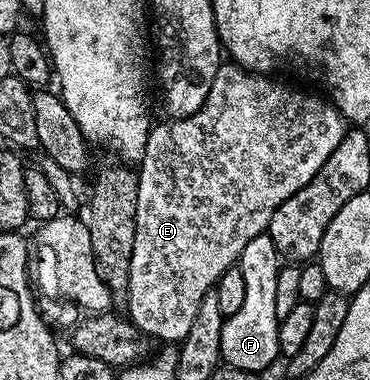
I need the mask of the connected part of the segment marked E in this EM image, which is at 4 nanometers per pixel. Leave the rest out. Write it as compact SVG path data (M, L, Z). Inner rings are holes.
M223 62L220 63L217 70L217 78L213 78L213 86L209 86L209 98L205 98L201 110L188 116L168 119L166 121L168 124L156 123L152 127L149 138L145 142L145 154L137 164L139 189L137 190L137 210L135 211L135 237L133 238L133 258L129 262L129 286L125 301L128 312L126 315L131 323L138 326L146 336L150 336L156 341L182 342L189 334L189 326L193 326L193 318L197 318L197 306L201 306L201 298L205 298L205 294L214 289L221 274L225 274L225 270L236 267L239 255L243 253L245 246L249 246L249 242L253 242L253 238L266 233L277 206L281 206L281 202L285 202L285 198L297 194L297 190L301 190L301 186L308 184L313 178L313 174L317 174L317 170L321 170L321 166L325 166L325 158L329 158L329 154L333 154L333 150L337 150L341 138L349 130L349 124L330 99L320 96L314 96L311 92L302 92L299 88L290 88L289 85L282 84L279 78L249 72L234 62Z

